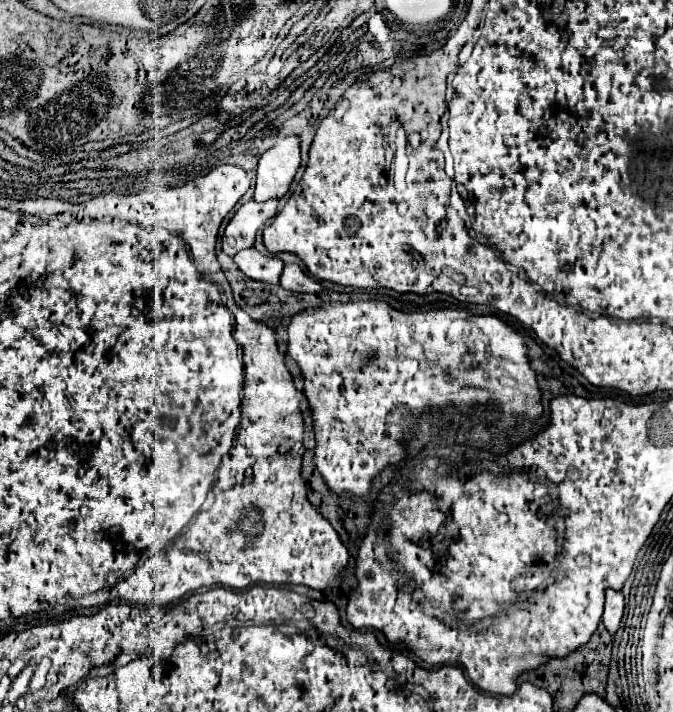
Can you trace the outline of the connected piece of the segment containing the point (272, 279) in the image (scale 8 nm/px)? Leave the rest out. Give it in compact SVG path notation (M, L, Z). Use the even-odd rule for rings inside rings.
M255 247L243 249L235 257L235 265L253 281L265 281L265 283L279 283L283 261L277 257L267 257L259 253Z

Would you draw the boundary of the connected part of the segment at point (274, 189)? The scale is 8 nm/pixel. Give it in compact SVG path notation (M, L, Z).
M295 135L285 137L265 151L257 167L257 185L255 199L269 201L281 199L299 169L299 139Z

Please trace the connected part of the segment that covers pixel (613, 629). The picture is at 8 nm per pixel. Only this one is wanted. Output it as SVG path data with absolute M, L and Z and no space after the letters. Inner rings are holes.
M607 591L605 597L605 611L603 611L603 625L605 629L615 635L623 617L623 609L625 609L625 601L623 601L623 593L617 591Z

